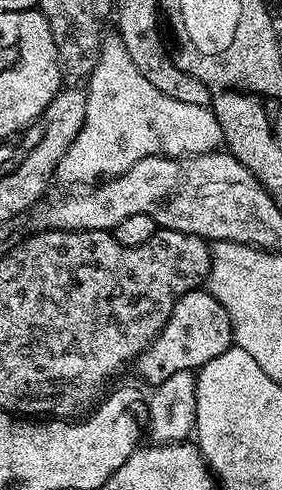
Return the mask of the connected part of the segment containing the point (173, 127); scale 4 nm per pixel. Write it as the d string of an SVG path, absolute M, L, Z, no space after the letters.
M105 33L101 36L101 50L97 53L97 64L94 65L87 80L85 120L81 132L63 153L55 179L61 183L89 185L94 181L104 181L115 175L121 175L143 157L169 155L173 159L179 159L182 155L206 155L208 151L218 150L222 143L221 126L212 106L190 105L187 101L175 101L175 97L159 93L159 89L155 89L151 81L147 81L146 77L139 73L120 35Z

